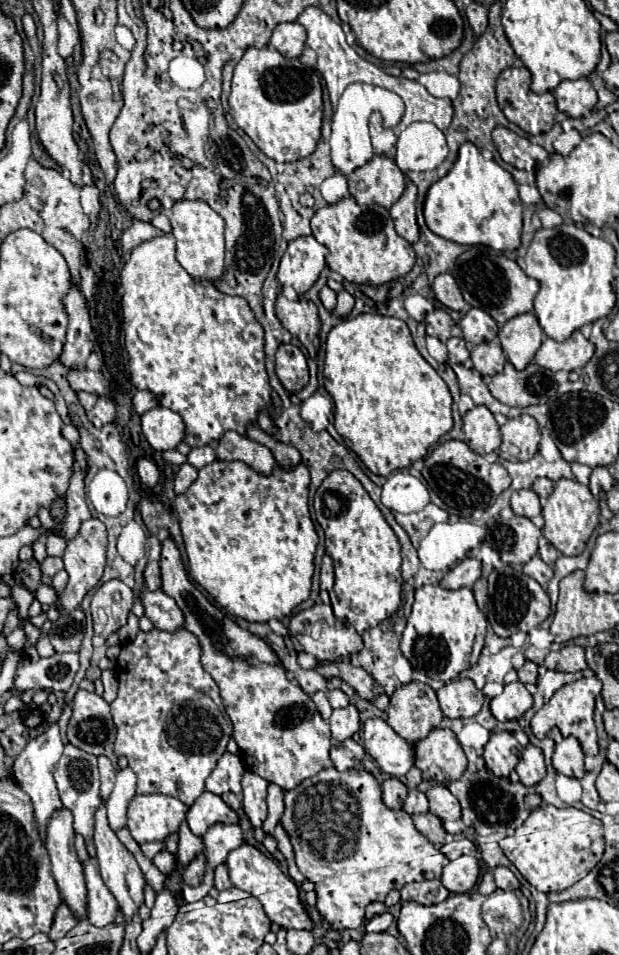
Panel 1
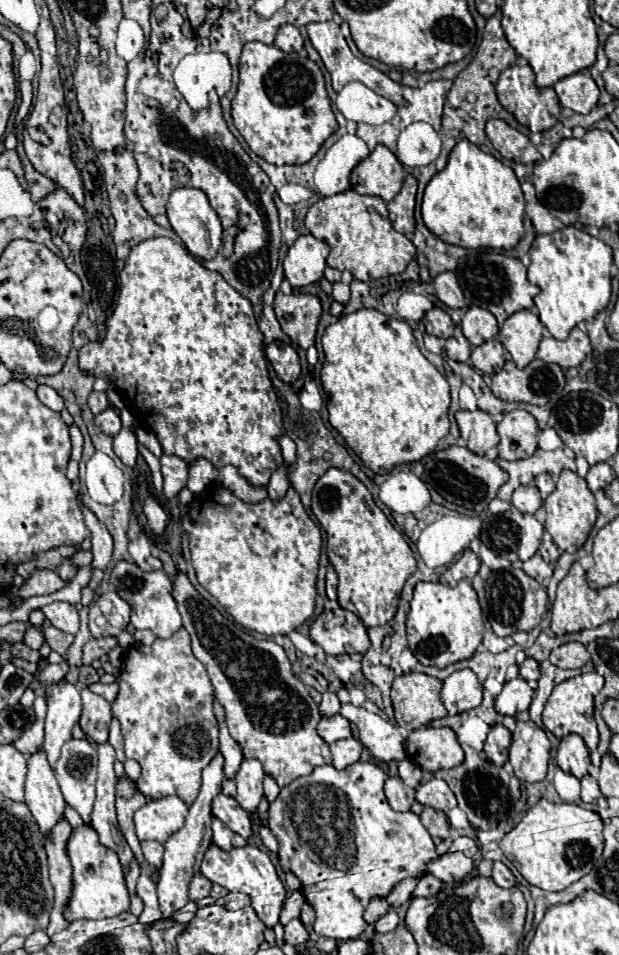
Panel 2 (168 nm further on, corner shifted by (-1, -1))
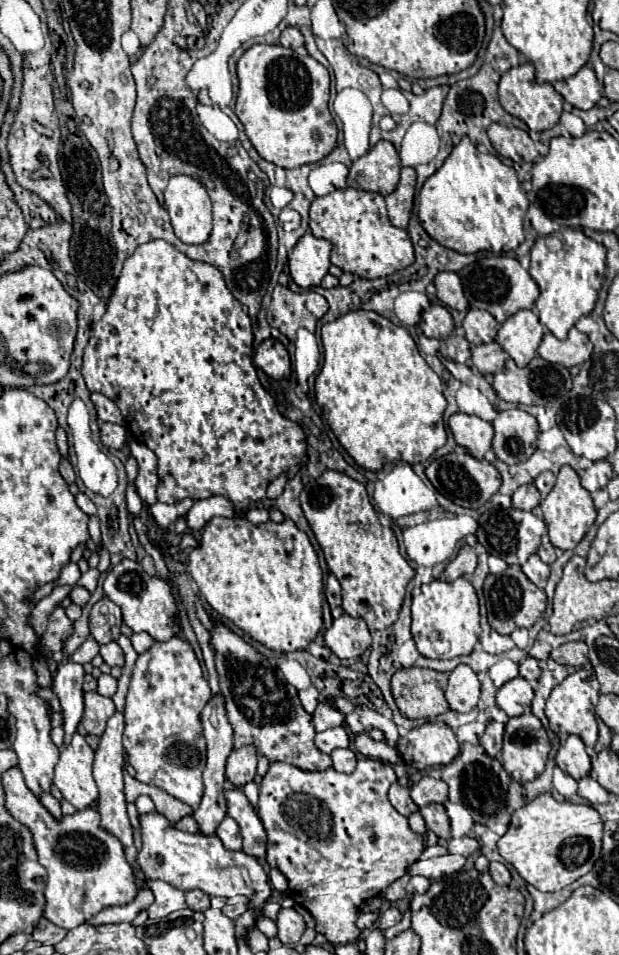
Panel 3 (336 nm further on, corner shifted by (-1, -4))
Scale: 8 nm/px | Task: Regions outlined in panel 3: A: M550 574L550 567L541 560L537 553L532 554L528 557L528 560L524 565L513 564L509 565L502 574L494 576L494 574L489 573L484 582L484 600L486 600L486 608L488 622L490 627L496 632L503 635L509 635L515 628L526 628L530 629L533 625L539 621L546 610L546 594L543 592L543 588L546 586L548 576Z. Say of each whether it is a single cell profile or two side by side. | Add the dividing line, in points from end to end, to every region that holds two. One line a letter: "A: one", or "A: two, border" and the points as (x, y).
A: two, border (521, 565), (521, 571), (542, 589)

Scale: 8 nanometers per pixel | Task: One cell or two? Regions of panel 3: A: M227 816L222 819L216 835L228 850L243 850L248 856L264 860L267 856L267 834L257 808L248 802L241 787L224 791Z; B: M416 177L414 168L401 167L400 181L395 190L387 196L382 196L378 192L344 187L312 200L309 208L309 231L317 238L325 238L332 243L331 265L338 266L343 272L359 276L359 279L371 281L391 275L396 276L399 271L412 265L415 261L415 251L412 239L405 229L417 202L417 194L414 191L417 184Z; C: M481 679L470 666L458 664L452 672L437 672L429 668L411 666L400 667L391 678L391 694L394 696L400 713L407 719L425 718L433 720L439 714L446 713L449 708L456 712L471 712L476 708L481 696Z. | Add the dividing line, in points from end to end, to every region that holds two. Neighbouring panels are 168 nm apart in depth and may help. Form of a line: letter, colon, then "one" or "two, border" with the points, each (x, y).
A: two, border (227, 815), (238, 824), (239, 834), (242, 838), (242, 849)
B: two, border (385, 196), (384, 200), (388, 219), (394, 225), (404, 229)
C: two, border (449, 673), (444, 691), (444, 697), (449, 707)

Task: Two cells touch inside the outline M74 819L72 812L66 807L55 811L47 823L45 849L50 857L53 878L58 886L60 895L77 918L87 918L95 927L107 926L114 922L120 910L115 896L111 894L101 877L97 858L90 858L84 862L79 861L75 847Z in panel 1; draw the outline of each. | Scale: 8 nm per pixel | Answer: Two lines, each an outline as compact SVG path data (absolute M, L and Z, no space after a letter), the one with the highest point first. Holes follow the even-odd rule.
M62 806L61 809L55 811L54 815L50 816L44 845L50 857L53 878L62 899L69 905L69 908L71 908L77 918L85 918L87 916L87 887L85 885L82 863L79 861L79 857L77 857L75 847L73 847L75 834L72 812Z
M89 857L82 866L87 887L86 918L95 927L107 926L114 922L119 904L101 877L97 858Z

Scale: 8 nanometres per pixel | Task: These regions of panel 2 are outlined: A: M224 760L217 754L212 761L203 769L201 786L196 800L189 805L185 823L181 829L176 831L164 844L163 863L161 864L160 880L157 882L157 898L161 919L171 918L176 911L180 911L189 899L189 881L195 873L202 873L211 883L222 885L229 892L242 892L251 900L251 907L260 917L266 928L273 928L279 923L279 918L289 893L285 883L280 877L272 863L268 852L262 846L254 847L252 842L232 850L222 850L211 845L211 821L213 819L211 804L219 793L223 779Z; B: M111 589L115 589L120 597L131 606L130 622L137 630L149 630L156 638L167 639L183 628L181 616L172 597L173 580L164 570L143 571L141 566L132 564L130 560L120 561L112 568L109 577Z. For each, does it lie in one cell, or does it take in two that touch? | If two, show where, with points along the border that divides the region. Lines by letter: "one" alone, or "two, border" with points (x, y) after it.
A: two, border (211, 845), (201, 858), (199, 872)
B: one

